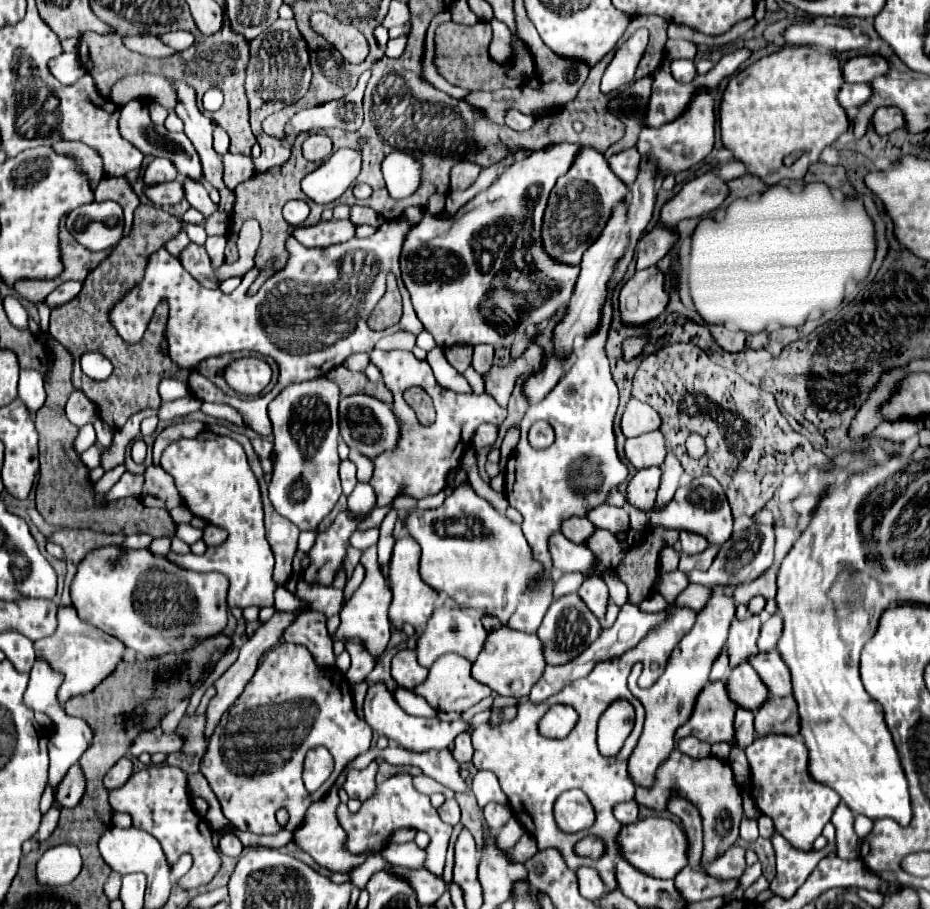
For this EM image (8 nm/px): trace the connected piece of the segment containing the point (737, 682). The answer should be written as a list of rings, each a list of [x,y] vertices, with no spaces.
[[[742,663],[730,675],[728,695],[732,695],[732,699],[736,699],[740,707],[758,711],[768,695],[768,687],[764,685],[760,675],[748,663]]]

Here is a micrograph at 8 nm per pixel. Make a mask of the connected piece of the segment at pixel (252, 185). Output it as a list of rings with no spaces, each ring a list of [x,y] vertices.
[[[302,133],[298,139],[296,139],[296,147],[292,149],[292,159],[290,163],[286,163],[286,167],[276,167],[276,171],[266,171],[264,175],[254,175],[250,177],[248,181],[242,181],[234,191],[236,191],[236,207],[234,207],[234,213],[230,215],[230,233],[228,233],[228,245],[226,245],[226,261],[228,263],[234,263],[238,259],[238,249],[236,249],[236,237],[238,237],[238,231],[242,227],[242,223],[246,219],[256,219],[262,227],[262,241],[260,241],[260,247],[258,247],[258,253],[256,253],[256,267],[264,269],[262,271],[262,281],[268,279],[272,267],[266,269],[266,263],[276,259],[276,265],[278,269],[284,267],[288,255],[286,255],[286,247],[284,247],[284,241],[290,237],[290,231],[294,229],[290,223],[286,223],[286,219],[282,217],[282,207],[292,201],[292,199],[302,199],[306,201],[308,197],[302,193],[300,189],[300,181],[308,175],[308,167],[312,161],[304,159],[302,155],[302,141],[308,137],[308,133]]]

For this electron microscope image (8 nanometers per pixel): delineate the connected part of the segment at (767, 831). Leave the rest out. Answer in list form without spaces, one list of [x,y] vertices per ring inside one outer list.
[[[760,815],[760,819],[758,819],[758,827],[760,827],[760,837],[772,839],[772,835],[774,835],[774,831],[776,831],[772,819],[768,819],[766,815]]]

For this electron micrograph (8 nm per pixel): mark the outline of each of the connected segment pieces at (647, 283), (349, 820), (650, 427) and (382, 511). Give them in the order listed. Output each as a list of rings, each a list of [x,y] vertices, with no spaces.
[[[658,267],[636,271],[620,291],[620,315],[624,323],[644,325],[664,313],[668,305],[664,273]]]
[[[398,773],[398,775],[390,777],[388,781],[384,781],[378,787],[376,795],[372,799],[368,799],[368,801],[362,803],[362,807],[358,809],[358,813],[350,813],[348,807],[344,803],[340,803],[340,807],[338,807],[338,821],[340,821],[340,825],[348,833],[346,847],[352,853],[382,851],[386,845],[378,845],[378,843],[372,843],[370,845],[370,841],[382,839],[380,843],[386,843],[386,839],[392,835],[392,831],[394,829],[400,829],[400,827],[414,827],[414,829],[426,831],[432,837],[432,841],[430,841],[430,845],[426,849],[428,851],[426,869],[432,871],[432,873],[436,873],[436,875],[442,875],[446,847],[448,847],[448,839],[450,839],[450,833],[452,833],[452,827],[438,817],[438,811],[430,805],[430,797],[428,795],[422,795],[422,793],[418,793],[414,789],[412,775]]]
[[[630,399],[624,415],[622,415],[622,433],[626,437],[638,437],[650,431],[658,431],[660,429],[660,415],[658,411],[654,411],[650,405],[638,401],[638,399]]]
[[[391,503],[382,507],[374,509],[369,517],[361,522],[358,526],[358,530],[366,530],[368,528],[380,526],[385,516],[389,513],[391,509]]]

